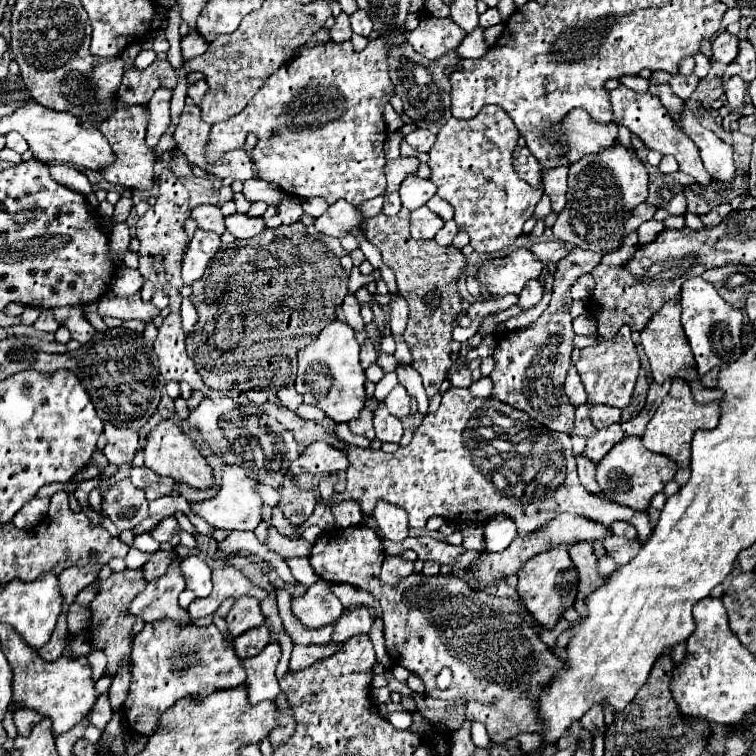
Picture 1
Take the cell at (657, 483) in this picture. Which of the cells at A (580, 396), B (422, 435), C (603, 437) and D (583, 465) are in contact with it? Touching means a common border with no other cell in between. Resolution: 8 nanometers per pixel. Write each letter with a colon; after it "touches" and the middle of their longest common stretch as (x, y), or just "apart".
A: apart
B: touches (626, 506)
C: touches (610, 450)
D: touches (598, 481)

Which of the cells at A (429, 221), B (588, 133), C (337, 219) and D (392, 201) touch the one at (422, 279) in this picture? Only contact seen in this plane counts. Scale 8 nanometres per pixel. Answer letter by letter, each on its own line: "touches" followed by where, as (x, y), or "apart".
A: touches (410, 233)
B: apart
C: touches (362, 226)
D: touches (391, 215)

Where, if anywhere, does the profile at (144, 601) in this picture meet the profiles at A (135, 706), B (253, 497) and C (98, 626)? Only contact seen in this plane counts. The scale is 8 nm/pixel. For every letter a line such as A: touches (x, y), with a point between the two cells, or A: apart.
A: touches (168, 619)
B: apart
C: touches (133, 600)

